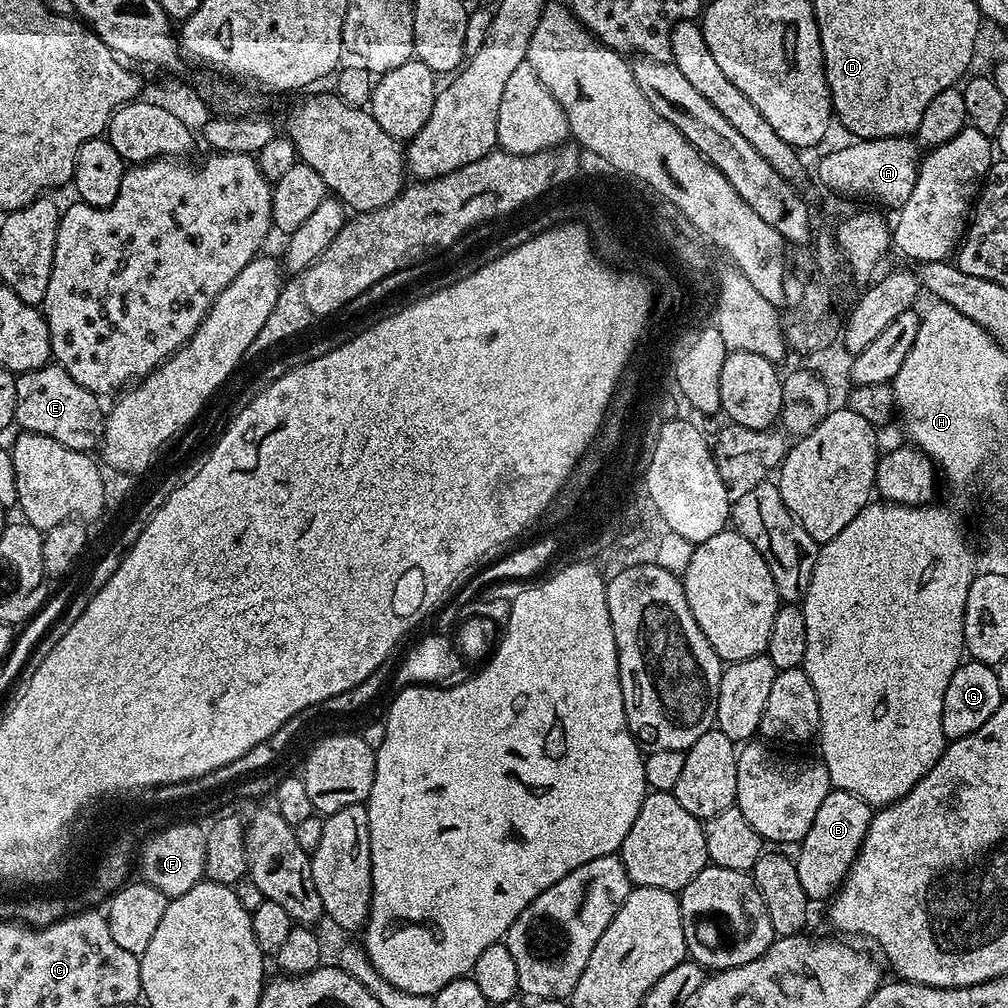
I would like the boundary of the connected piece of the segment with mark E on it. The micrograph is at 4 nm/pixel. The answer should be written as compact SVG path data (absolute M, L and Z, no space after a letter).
M49 362L42 368L35 368L29 372L22 372L16 376L17 404L15 423L25 432L42 434L46 438L54 438L54 442L62 442L70 450L91 453L92 448L99 449L104 439L104 417L105 409L100 409L101 397L96 396L86 386L78 386L70 374L55 362Z

